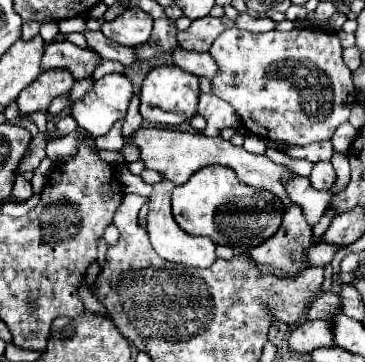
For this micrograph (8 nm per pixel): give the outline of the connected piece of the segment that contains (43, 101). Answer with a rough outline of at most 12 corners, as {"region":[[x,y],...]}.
{"region":[[66,70],[42,72],[18,96],[22,114],[46,110],[68,94],[74,76]]}

